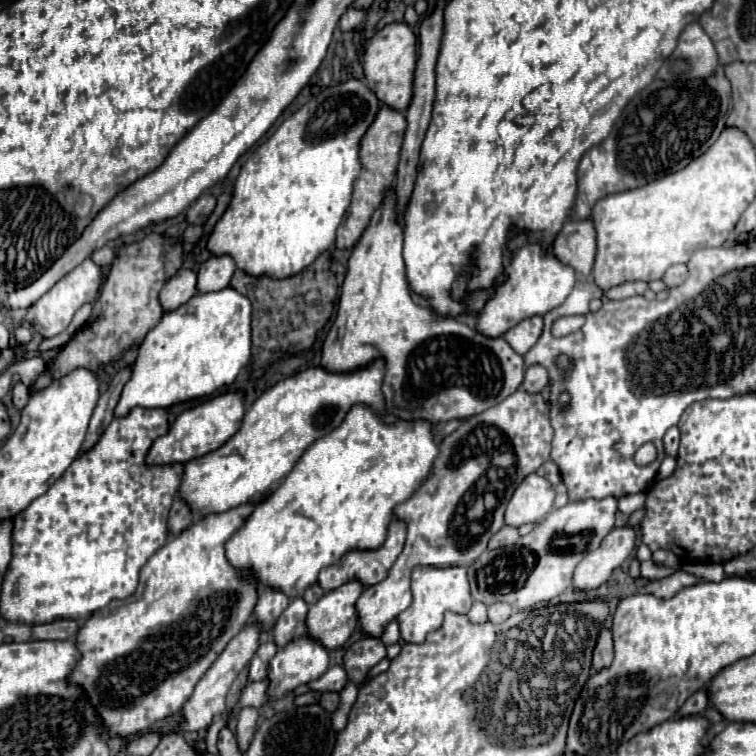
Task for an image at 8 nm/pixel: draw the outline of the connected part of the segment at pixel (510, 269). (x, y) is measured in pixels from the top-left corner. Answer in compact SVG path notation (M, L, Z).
M537 242L525 244L519 250L515 250L513 258L505 266L507 282L497 288L497 294L493 300L485 304L485 310L477 316L477 330L489 338L503 336L509 328L519 324L525 318L531 316L543 316L549 310L557 308L573 290L577 274L569 264L561 262L551 248L545 248Z

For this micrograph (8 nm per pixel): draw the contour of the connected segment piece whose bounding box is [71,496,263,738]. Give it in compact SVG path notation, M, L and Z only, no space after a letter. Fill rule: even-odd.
M263 496L227 512L205 514L181 534L171 536L171 540L167 540L167 544L143 566L137 592L125 600L113 600L81 626L77 634L77 648L83 658L71 680L87 692L91 704L107 724L109 736L125 738L177 712L193 694L199 678L251 618L257 604L257 580L251 570L237 570L229 564L225 556L225 542L247 522L261 500Z

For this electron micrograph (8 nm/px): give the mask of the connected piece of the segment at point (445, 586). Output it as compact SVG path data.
M417 566L417 568L413 568L411 592L413 592L413 604L407 610L403 610L397 616L397 620L399 620L399 628L401 628L401 638L405 642L413 642L413 644L421 644L429 632L437 630L443 624L445 612L467 614L473 604L473 598L469 594L467 570L461 566L447 566L447 568Z

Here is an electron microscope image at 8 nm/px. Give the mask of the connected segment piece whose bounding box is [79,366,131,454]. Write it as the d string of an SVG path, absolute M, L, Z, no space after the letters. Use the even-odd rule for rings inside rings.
M131 366L121 368L121 370L113 376L107 392L99 398L99 402L97 402L97 406L95 406L95 412L93 412L93 416L91 416L91 422L89 422L89 432L87 432L87 438L85 438L79 454L81 454L81 452L87 452L89 448L93 448L93 444L97 444L97 440L101 438L101 432L105 432L105 428L109 426L109 422L115 418L113 410L115 410L115 406L117 406L117 402L119 402L121 390L123 390L123 386L127 384L129 378L131 378Z

